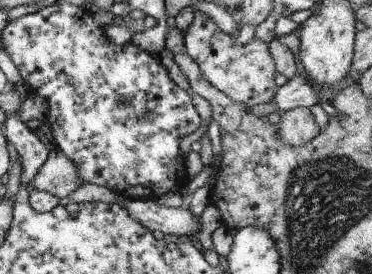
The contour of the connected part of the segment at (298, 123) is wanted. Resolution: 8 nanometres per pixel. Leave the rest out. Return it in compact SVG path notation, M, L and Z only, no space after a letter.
M307 107L289 109L281 114L281 120L276 125L279 138L289 146L300 147L311 143L321 132L311 110Z

